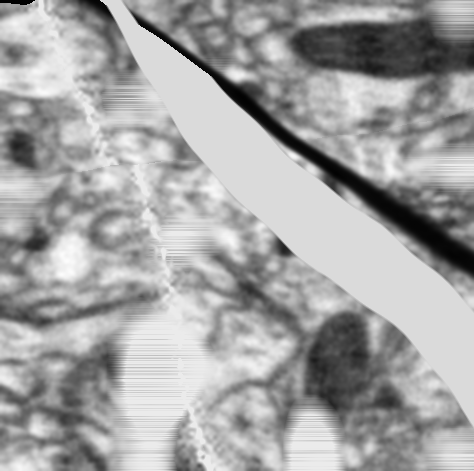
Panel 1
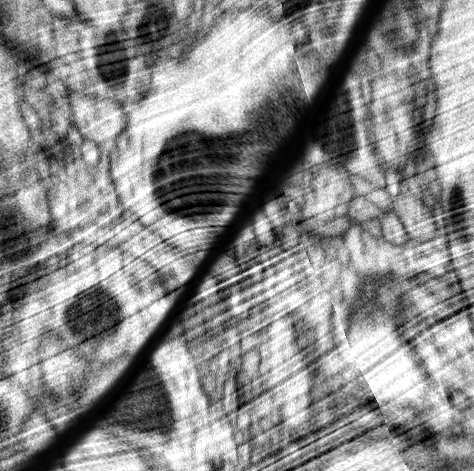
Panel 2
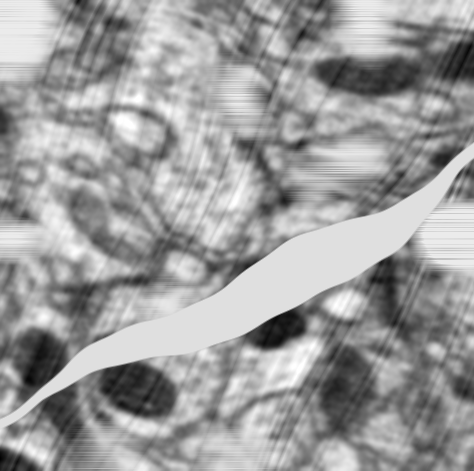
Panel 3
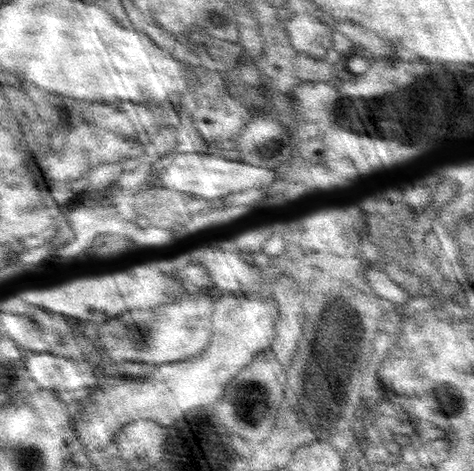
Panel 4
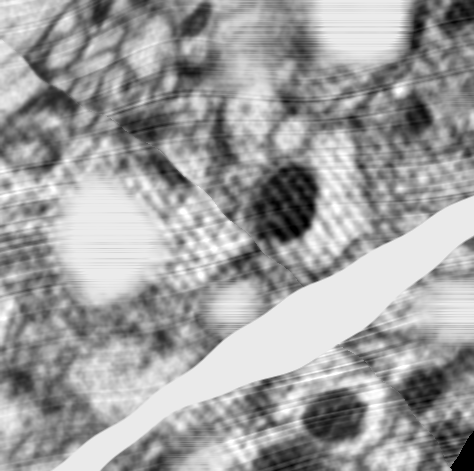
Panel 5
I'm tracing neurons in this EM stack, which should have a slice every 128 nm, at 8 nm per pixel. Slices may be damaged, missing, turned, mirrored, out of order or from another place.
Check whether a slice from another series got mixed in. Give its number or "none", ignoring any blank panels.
none

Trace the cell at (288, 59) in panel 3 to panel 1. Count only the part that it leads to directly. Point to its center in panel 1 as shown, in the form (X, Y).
(249, 19)

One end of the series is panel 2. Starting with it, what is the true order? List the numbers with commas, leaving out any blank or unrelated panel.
2, 5, 3, 1, 4

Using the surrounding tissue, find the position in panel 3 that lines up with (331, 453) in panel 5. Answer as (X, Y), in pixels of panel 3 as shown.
(91, 405)

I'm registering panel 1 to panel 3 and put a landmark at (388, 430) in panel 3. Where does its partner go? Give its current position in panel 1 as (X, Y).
(373, 413)

